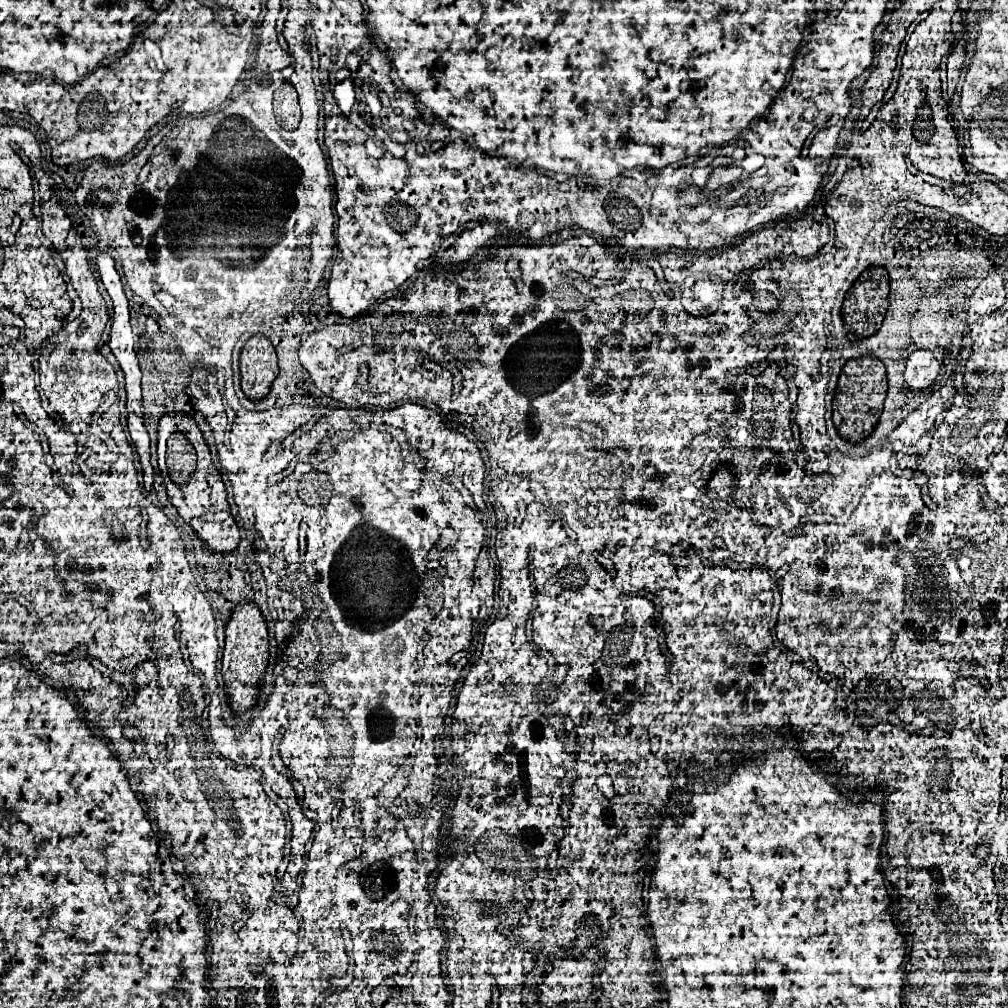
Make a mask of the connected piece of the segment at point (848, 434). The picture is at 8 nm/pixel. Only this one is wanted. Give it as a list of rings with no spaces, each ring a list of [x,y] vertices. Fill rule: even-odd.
[[[874,356],[850,360],[842,370],[834,396],[832,420],[840,438],[850,444],[866,440],[878,424],[878,418],[884,410],[884,398],[886,398],[886,368],[880,364],[880,360],[876,360]]]

